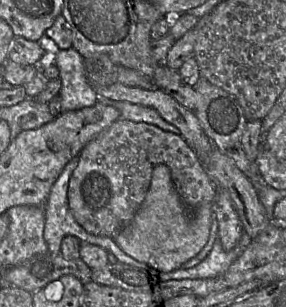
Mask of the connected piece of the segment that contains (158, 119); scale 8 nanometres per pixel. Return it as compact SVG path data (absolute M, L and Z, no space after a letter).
M98 97L97 102L114 106L120 112L120 119L122 120L151 124L161 130L181 136L181 132L177 127L164 120L159 113L152 108L129 102L114 101L104 97Z

